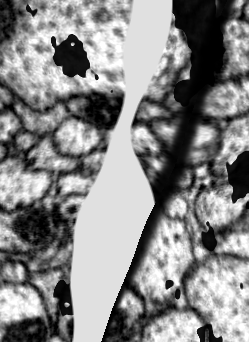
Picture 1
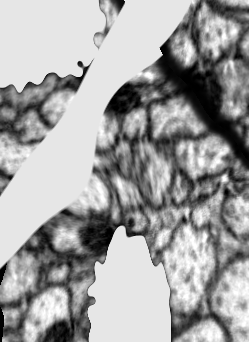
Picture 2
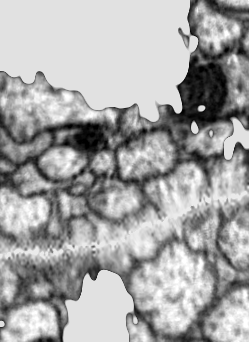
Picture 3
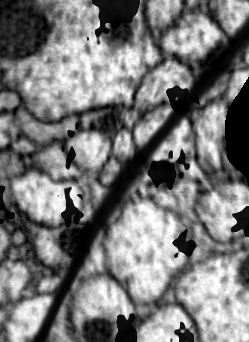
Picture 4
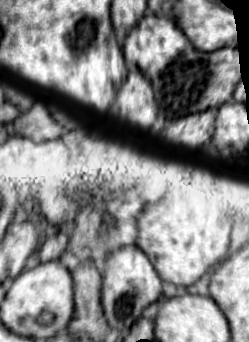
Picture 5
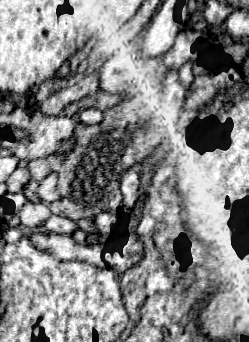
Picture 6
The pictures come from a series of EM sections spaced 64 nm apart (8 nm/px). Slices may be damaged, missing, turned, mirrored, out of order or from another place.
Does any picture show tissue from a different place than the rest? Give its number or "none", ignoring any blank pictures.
6

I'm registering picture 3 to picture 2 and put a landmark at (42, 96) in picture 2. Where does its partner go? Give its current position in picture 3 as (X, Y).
(39, 151)

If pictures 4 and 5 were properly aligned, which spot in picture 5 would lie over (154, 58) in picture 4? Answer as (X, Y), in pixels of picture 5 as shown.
(119, 70)

